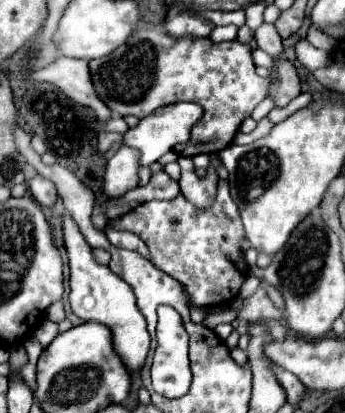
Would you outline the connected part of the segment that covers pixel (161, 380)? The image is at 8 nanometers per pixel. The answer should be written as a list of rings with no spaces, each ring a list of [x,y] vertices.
[[[160,306],[157,309],[157,315],[157,341],[159,341],[159,345],[155,349],[153,369],[151,369],[153,389],[165,397],[181,397],[187,393],[187,389],[191,385],[191,369],[189,369],[189,353],[187,353],[189,337],[181,325],[180,315],[173,308]]]

